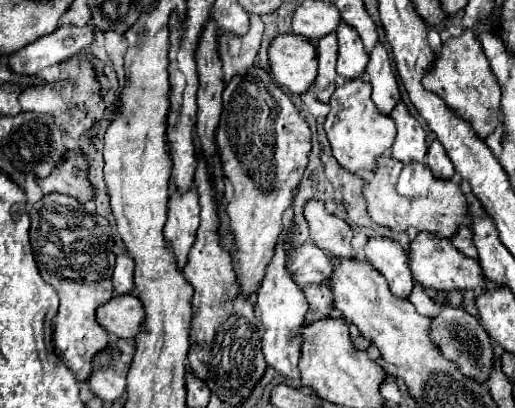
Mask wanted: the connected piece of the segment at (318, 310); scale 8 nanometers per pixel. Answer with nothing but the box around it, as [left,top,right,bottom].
[304,283,332,323]

